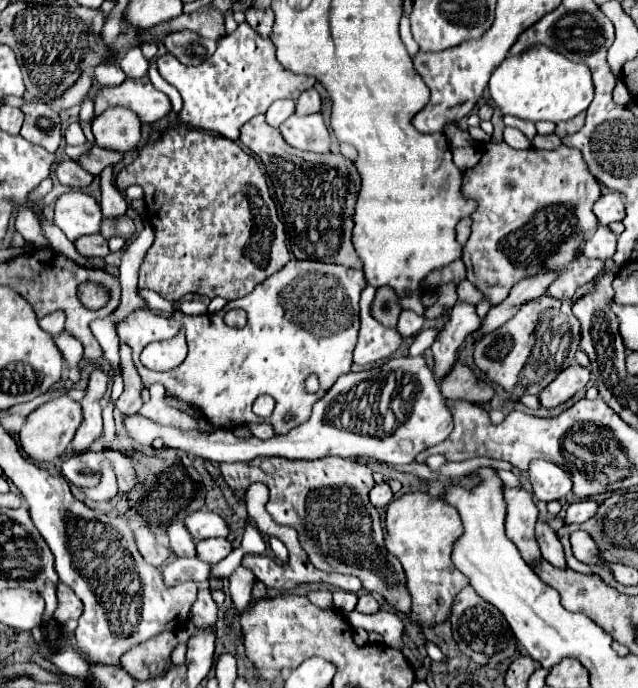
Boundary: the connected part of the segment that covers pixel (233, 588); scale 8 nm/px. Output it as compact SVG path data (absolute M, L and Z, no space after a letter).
M238 565L238 569L230 575L228 581L230 581L230 597L232 597L232 603L234 603L234 609L228 615L228 619L234 621L234 615L242 613L244 607L248 605L250 593L252 593L252 585L254 585L256 579L254 579L252 571L246 565Z

